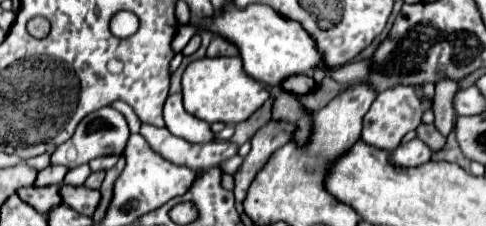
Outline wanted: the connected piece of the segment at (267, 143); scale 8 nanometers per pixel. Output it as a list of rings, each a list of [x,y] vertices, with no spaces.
[[[268,121],[264,127],[260,127],[256,131],[256,135],[250,139],[252,143],[252,151],[244,157],[242,169],[234,175],[236,179],[236,187],[234,187],[234,195],[236,195],[236,203],[242,203],[246,199],[248,187],[254,181],[254,177],[258,175],[258,171],[268,163],[268,159],[290,141],[292,135],[292,125],[288,123],[278,123],[278,121]]]

